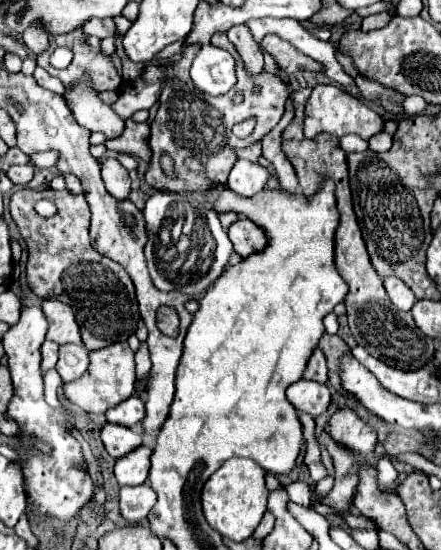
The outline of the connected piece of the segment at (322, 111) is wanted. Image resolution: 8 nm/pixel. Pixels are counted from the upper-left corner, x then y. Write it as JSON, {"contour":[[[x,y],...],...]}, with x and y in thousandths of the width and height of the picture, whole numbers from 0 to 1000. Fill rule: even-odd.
{"contour":[[[721,151],[694,187],[694,202],[689,202],[689,242],[694,249],[712,253],[721,242],[744,242],[757,249],[780,249],[789,242],[803,242],[812,249],[821,249],[825,256],[834,256],[839,249],[857,245],[871,238],[871,216],[839,198],[825,184],[816,184],[812,176],[776,165],[762,155],[730,155]]]}

